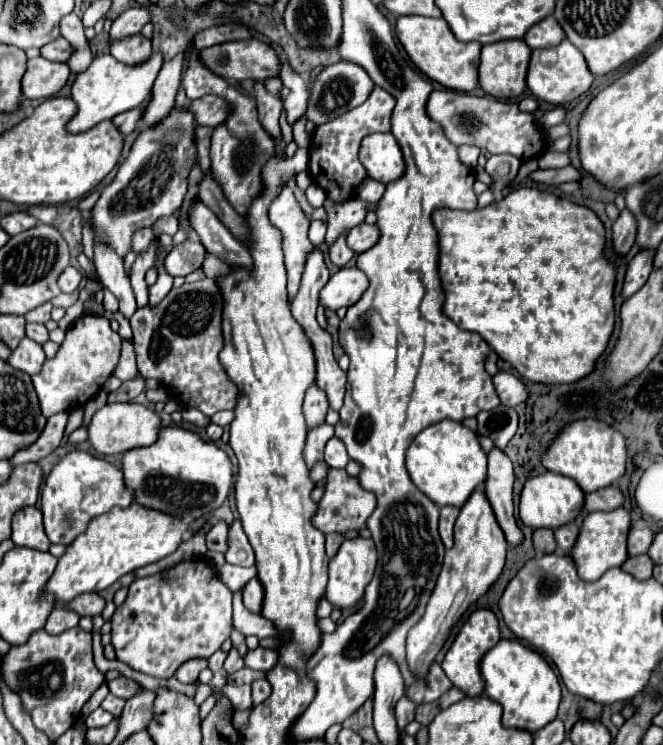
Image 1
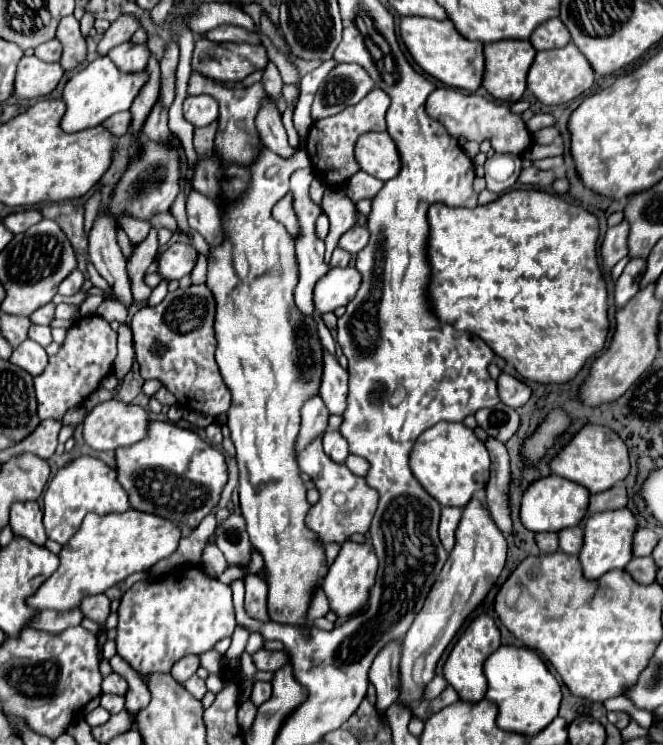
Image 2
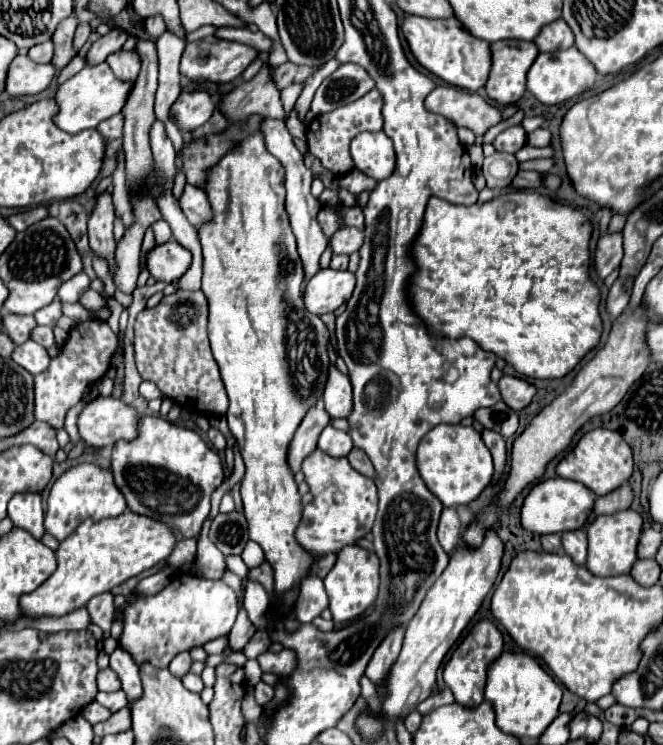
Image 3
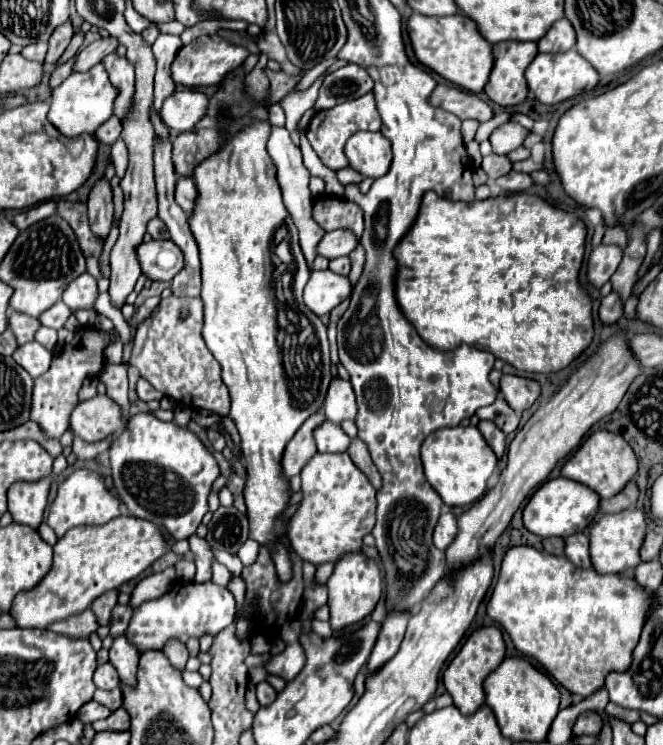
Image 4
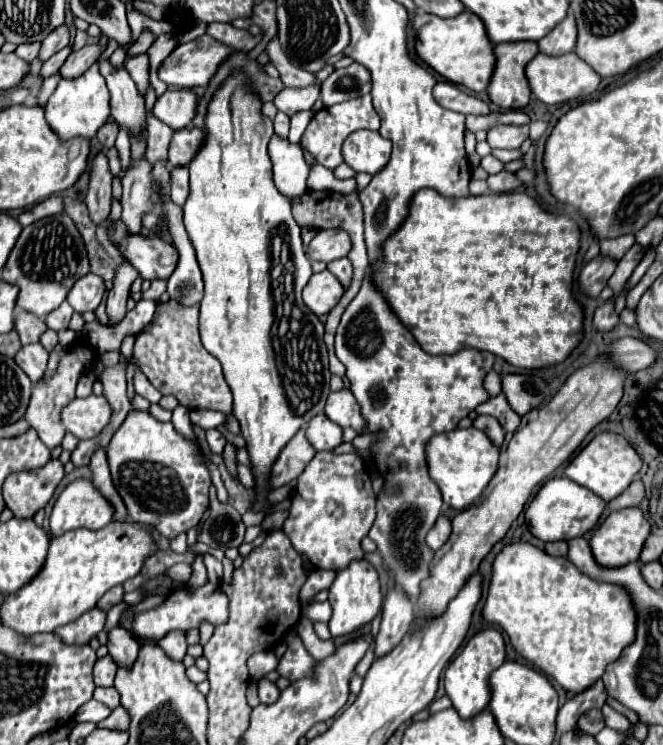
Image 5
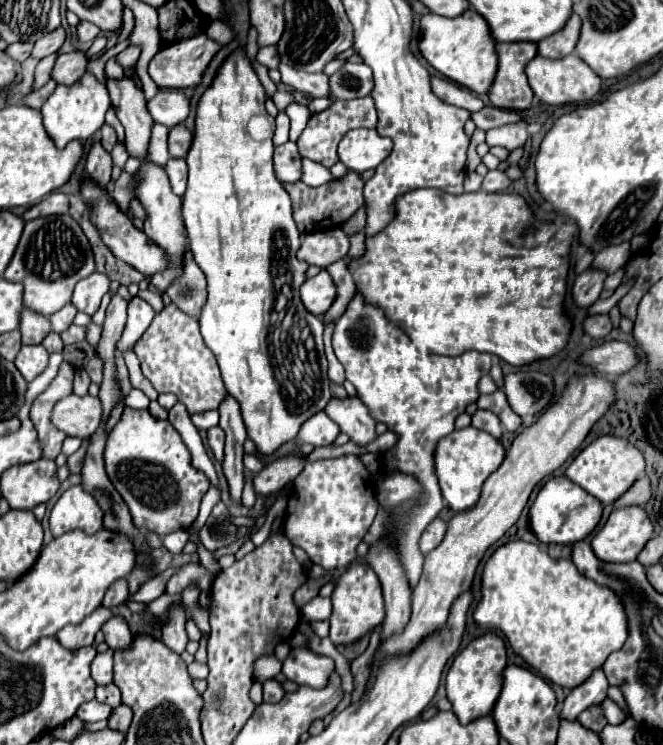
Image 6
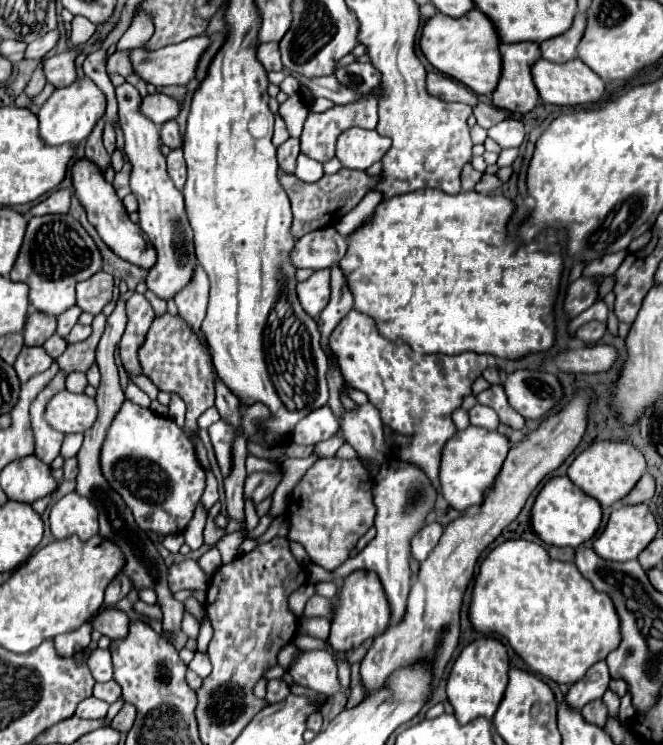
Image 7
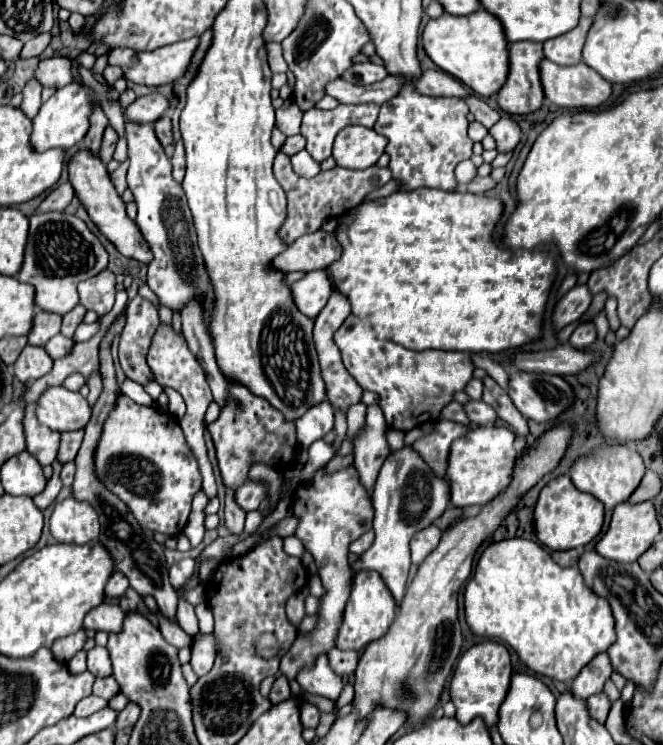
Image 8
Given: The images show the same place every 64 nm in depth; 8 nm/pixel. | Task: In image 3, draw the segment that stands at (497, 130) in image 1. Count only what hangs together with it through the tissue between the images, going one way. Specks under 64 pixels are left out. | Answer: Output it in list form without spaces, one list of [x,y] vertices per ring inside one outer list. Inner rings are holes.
[[[436,86],[426,98],[426,108],[434,114],[442,114],[458,128],[466,126],[476,134],[484,134],[488,128],[500,122],[500,110],[488,104],[480,94],[462,92],[456,86]],[[512,126],[504,132],[500,132],[496,138],[494,138],[494,148],[498,152],[508,152],[508,154],[514,154],[516,150],[520,150],[526,142],[526,132],[522,126]]]

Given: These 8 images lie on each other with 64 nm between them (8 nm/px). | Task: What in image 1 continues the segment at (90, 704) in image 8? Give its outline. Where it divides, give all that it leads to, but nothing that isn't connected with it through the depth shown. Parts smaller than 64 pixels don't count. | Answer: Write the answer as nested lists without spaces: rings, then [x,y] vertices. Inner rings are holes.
[[[96,708],[88,718],[86,718],[86,728],[100,728],[106,726],[114,716],[110,712],[106,712],[104,708]]]

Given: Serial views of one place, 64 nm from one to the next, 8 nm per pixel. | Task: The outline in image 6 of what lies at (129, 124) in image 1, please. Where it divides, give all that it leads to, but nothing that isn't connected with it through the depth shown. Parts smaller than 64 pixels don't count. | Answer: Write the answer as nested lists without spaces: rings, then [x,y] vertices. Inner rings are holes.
[[[104,124],[102,130],[100,130],[100,134],[102,134],[102,146],[110,152],[114,148],[114,144],[116,144],[116,132],[114,132],[114,128],[108,126],[108,124]]]

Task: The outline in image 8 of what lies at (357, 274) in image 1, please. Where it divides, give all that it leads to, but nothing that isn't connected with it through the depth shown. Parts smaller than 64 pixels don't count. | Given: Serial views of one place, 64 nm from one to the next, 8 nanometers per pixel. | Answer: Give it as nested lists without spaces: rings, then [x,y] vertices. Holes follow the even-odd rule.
[[[312,270],[306,272],[306,276],[290,286],[292,298],[296,308],[308,316],[314,318],[328,302],[332,294],[332,282],[328,278],[326,270]]]

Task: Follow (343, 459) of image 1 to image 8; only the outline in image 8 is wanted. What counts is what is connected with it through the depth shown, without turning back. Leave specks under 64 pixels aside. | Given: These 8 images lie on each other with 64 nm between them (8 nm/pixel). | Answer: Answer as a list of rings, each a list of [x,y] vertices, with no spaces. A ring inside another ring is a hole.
[[[324,400],[324,402],[308,408],[308,412],[304,412],[304,416],[300,416],[300,420],[296,420],[296,428],[298,428],[300,444],[304,448],[308,448],[314,440],[320,440],[324,434],[328,434],[334,428],[332,406]]]

